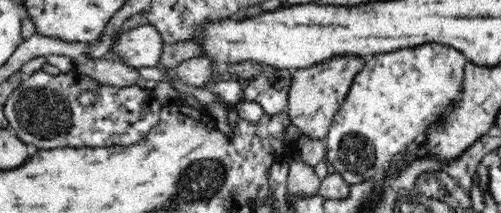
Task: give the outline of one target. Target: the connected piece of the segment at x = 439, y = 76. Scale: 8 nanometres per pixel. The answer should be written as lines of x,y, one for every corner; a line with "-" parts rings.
427,43
418,47
400,49
386,54
375,54
366,58
363,62
363,67
361,67
361,71
357,73
357,77
353,77
351,89
349,89
345,101
343,101
341,107
339,107
339,111
335,114
333,123
326,135
327,146
325,161
330,167
330,171
343,176
343,179
349,185
355,185
363,183
363,181
369,181
369,179
379,179
379,177
383,177
387,163
393,160
397,154
401,155
405,152
421,133
425,133
425,129
427,129
439,115
443,115
443,111
449,107
449,103
451,103
453,99
457,99
459,96
457,93
462,91
463,87
463,71
465,71
465,57
461,55
458,49
453,49
453,47
445,46
441,43

